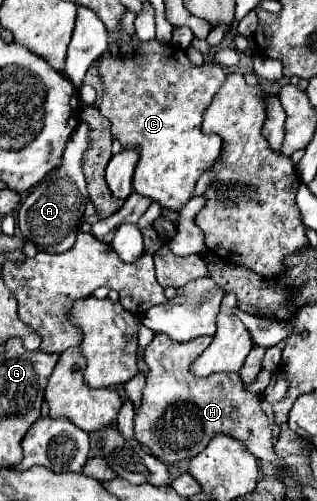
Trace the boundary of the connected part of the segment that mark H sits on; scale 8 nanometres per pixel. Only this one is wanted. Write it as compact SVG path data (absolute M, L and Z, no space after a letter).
M163 333L153 337L145 349L149 377L143 389L141 411L135 415L135 439L149 447L155 457L171 465L201 453L215 433L227 433L241 439L257 459L269 461L285 473L291 473L273 449L271 425L261 409L261 395L249 393L239 373L213 373L209 377L195 377L191 373L193 361L209 345L211 337L197 337L189 343L171 341Z

